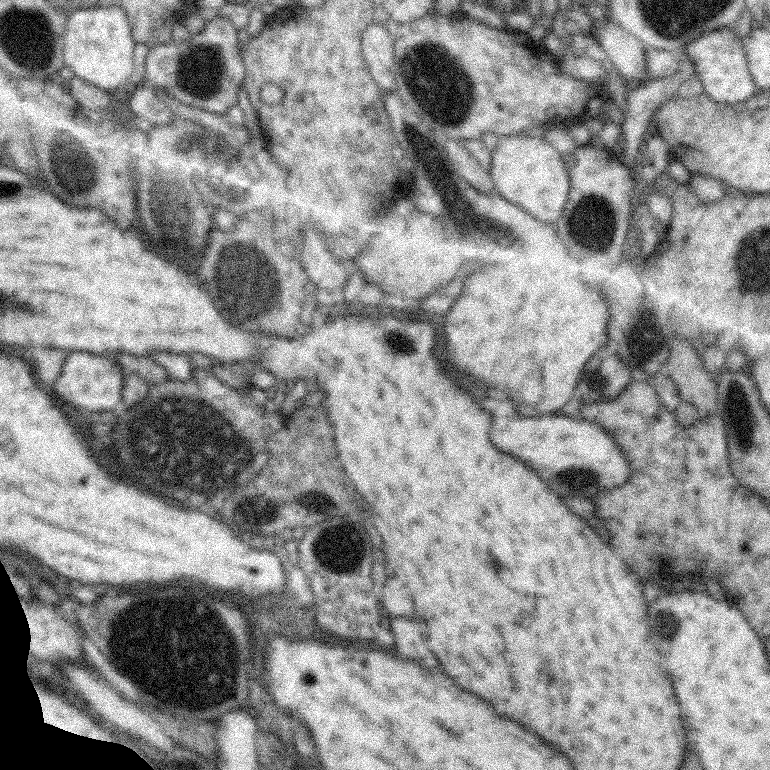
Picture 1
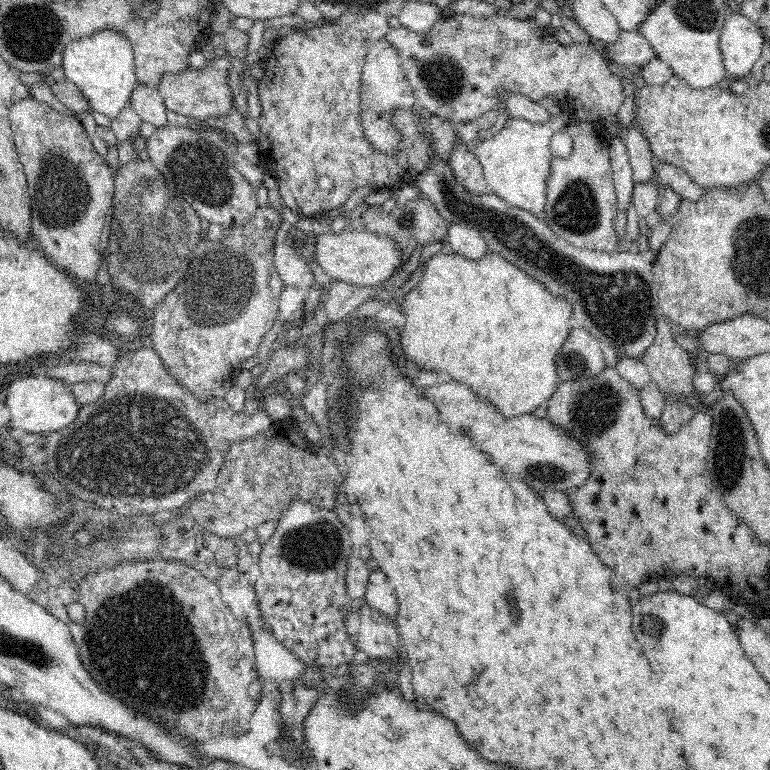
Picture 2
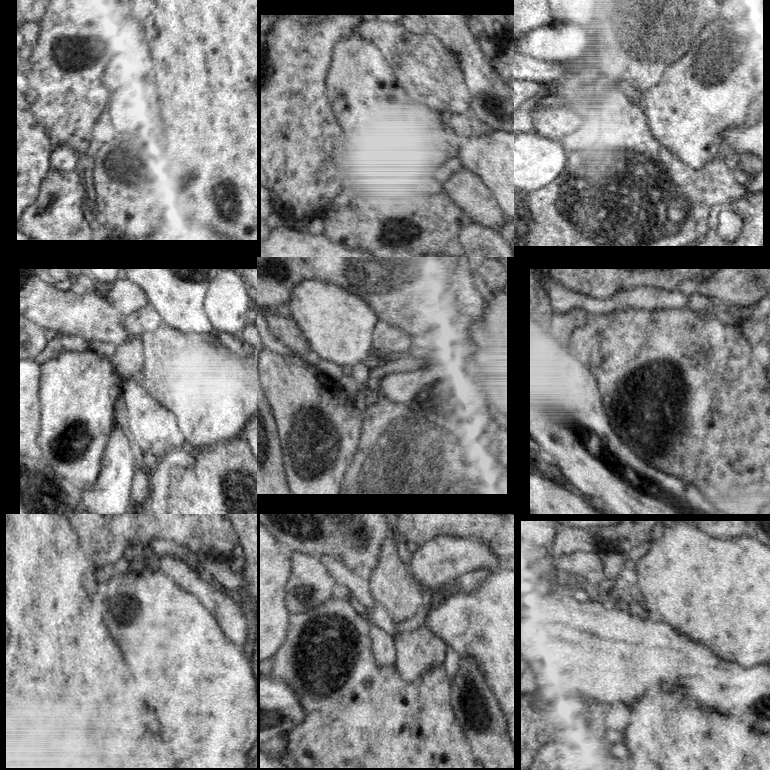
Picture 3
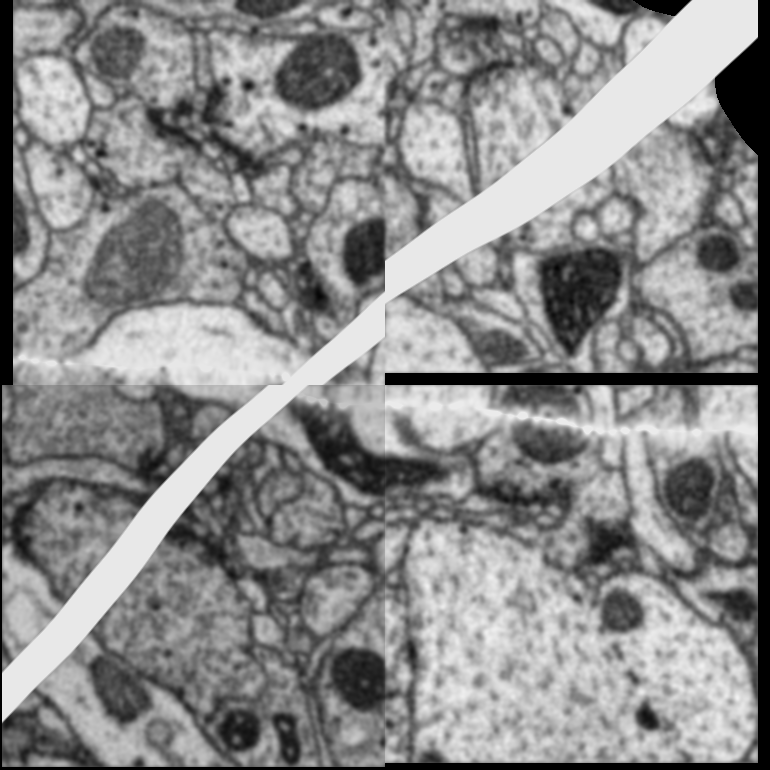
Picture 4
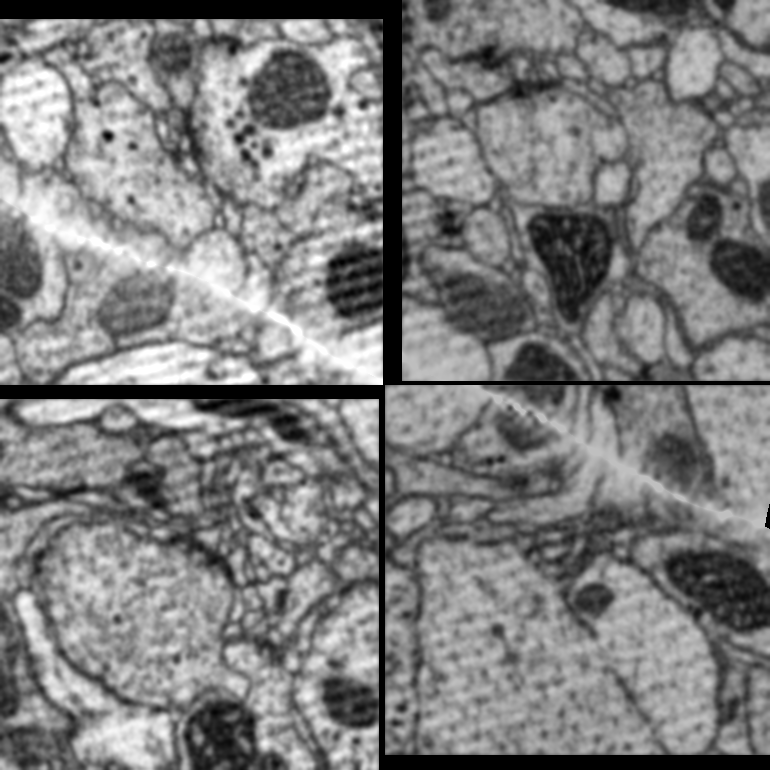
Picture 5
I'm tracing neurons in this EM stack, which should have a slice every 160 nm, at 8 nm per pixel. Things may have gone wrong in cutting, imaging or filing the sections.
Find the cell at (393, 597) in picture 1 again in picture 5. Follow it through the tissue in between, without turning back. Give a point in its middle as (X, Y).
(404, 518)

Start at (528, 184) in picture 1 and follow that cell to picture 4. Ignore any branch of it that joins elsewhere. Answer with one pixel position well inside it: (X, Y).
(433, 145)

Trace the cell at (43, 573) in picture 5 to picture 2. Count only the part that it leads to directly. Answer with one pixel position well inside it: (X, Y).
(156, 631)

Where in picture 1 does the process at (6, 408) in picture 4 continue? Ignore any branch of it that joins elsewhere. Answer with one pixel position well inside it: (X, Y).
(86, 381)

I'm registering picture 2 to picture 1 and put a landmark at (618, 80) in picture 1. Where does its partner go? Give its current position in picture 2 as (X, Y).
(611, 63)

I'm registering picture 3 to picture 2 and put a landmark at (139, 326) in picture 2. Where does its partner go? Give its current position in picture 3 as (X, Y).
(645, 85)

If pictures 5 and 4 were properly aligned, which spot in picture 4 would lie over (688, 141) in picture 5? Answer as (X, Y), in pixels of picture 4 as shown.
(676, 183)

